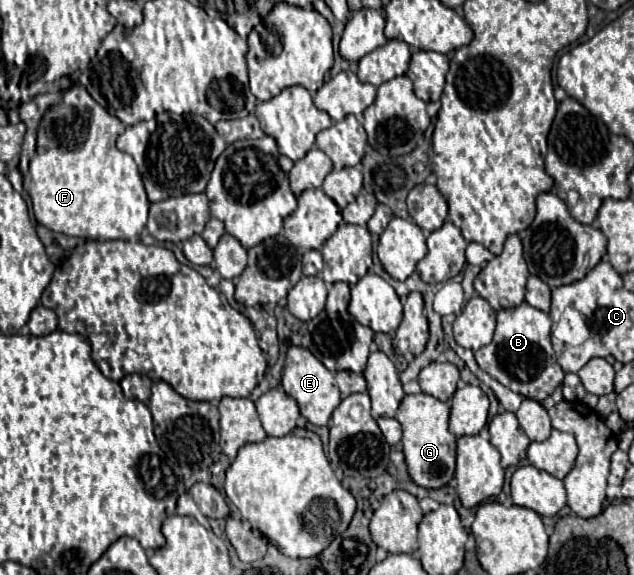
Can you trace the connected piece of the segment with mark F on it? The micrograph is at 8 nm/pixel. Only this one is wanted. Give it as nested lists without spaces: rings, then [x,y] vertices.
[[[79,83],[67,89],[61,101],[43,113],[37,125],[35,157],[29,163],[23,182],[24,189],[33,201],[33,213],[37,223],[57,233],[73,237],[89,237],[97,241],[139,239],[139,233],[147,223],[149,199],[133,157],[115,147],[115,139],[123,131],[125,125],[117,117],[109,115],[107,109],[103,109]]]

